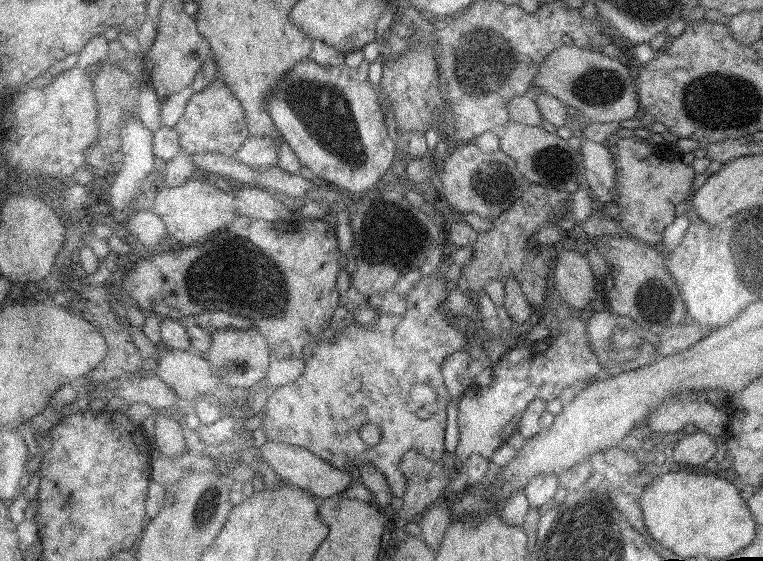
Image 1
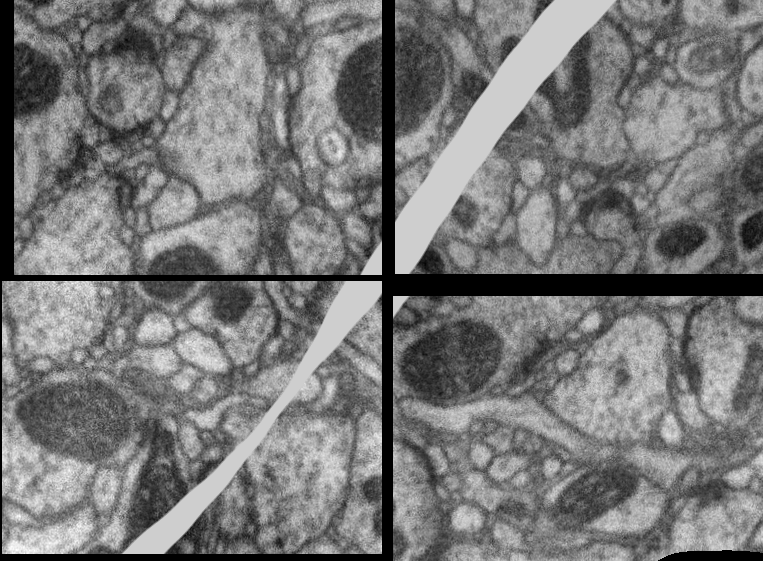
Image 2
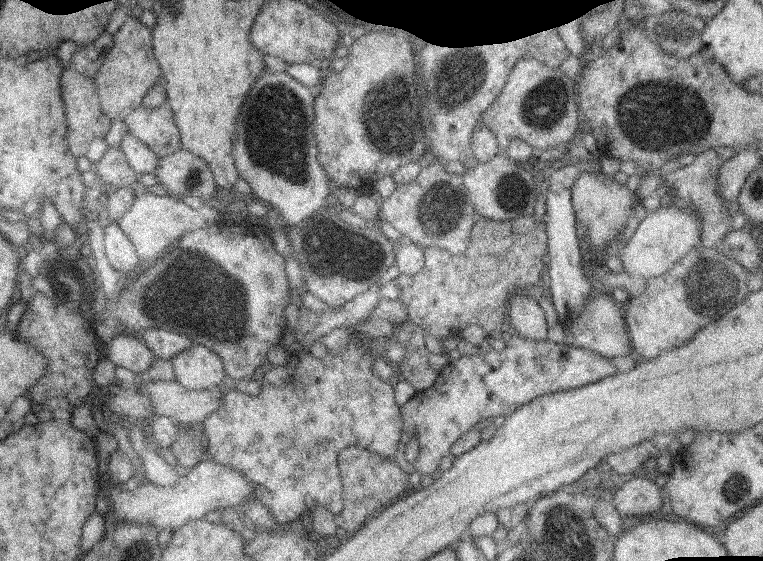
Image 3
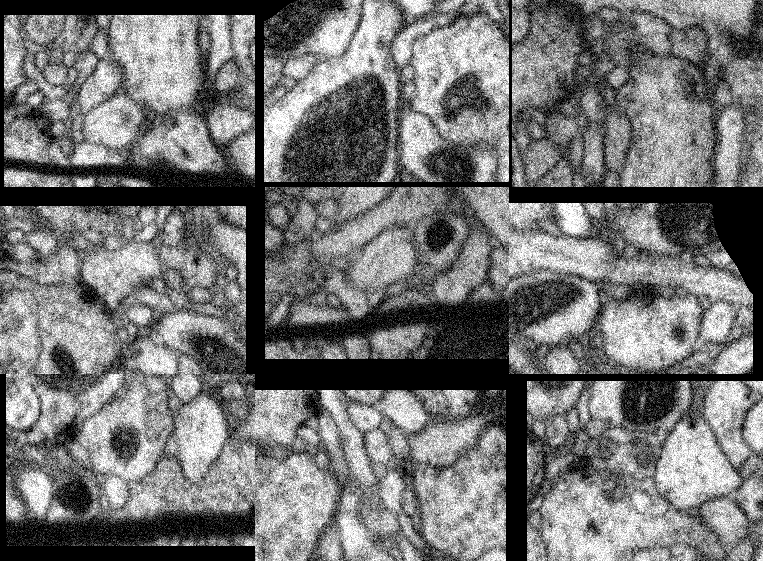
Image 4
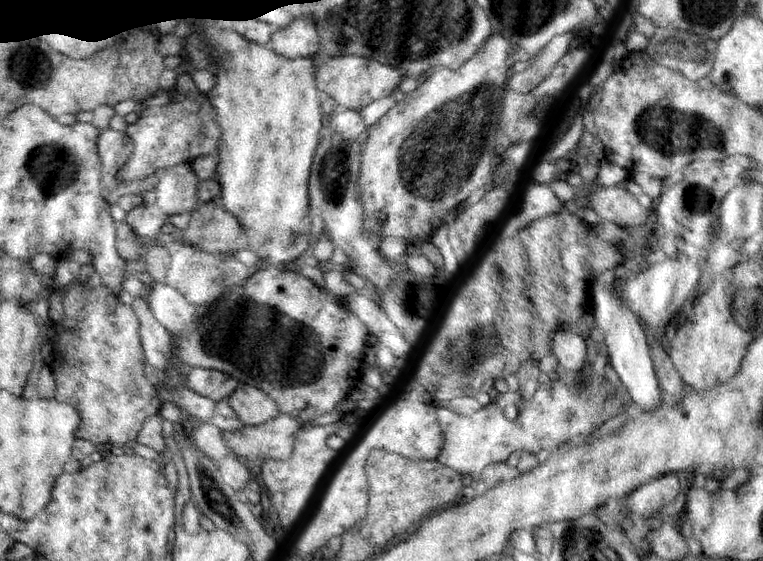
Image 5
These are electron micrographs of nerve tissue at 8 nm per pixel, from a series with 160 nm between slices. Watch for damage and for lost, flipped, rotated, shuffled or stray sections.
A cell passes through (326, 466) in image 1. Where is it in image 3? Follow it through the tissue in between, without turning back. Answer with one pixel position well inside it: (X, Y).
(209, 487)

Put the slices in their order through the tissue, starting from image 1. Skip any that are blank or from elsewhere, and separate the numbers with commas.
1, 3, 5, 4, 2

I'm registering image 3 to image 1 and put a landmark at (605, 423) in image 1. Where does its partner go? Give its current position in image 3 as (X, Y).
(549, 443)

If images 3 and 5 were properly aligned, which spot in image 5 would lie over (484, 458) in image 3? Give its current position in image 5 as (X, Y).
(523, 470)

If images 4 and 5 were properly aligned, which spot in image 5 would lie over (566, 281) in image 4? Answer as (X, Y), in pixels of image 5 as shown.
(657, 484)

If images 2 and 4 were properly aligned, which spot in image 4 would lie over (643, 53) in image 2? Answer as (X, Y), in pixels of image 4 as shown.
(558, 464)

